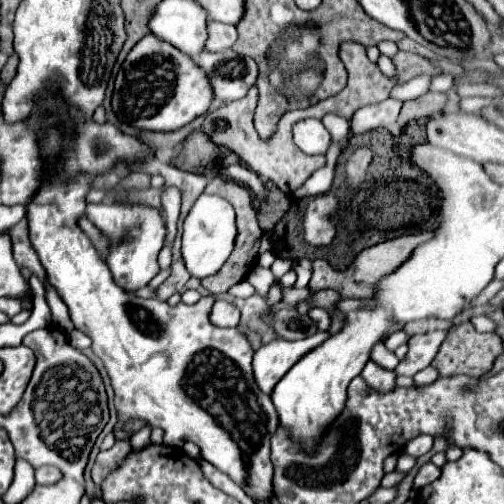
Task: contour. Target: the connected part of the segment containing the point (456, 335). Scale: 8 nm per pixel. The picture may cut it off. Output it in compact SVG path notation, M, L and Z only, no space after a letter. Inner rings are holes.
M463 322L459 328L451 330L447 334L447 338L443 340L437 356L433 358L431 366L435 366L439 370L441 376L459 376L459 374L465 374L465 376L471 376L471 378L483 378L485 374L491 372L493 368L493 362L497 360L497 356L503 352L501 348L501 338L495 334L495 332L477 332L473 328L471 322Z

